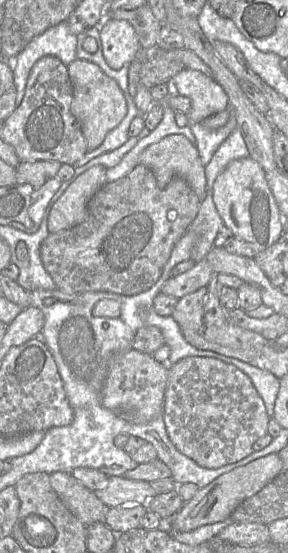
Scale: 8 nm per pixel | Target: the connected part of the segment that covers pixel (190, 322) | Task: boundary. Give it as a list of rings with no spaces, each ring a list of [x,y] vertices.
[[[201,287],[195,292],[178,299],[171,316],[179,324],[181,329],[203,333],[203,306],[207,289],[207,287]]]

